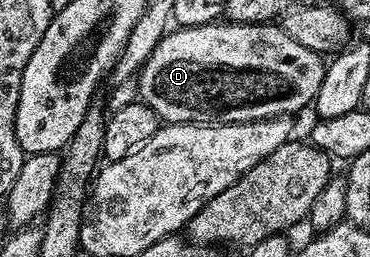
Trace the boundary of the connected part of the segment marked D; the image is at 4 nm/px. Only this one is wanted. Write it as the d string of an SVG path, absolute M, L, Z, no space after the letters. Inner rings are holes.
M214 22L194 28L178 27L176 31L170 31L159 41L136 77L137 95L140 103L149 107L156 114L158 121L165 124L238 124L239 122L255 122L256 120L274 120L276 116L294 114L293 112L307 107L308 104L310 107L316 101L317 91L323 82L326 66L322 53L307 50L307 46L299 46L299 42L295 42L295 38L287 35L276 23Z

